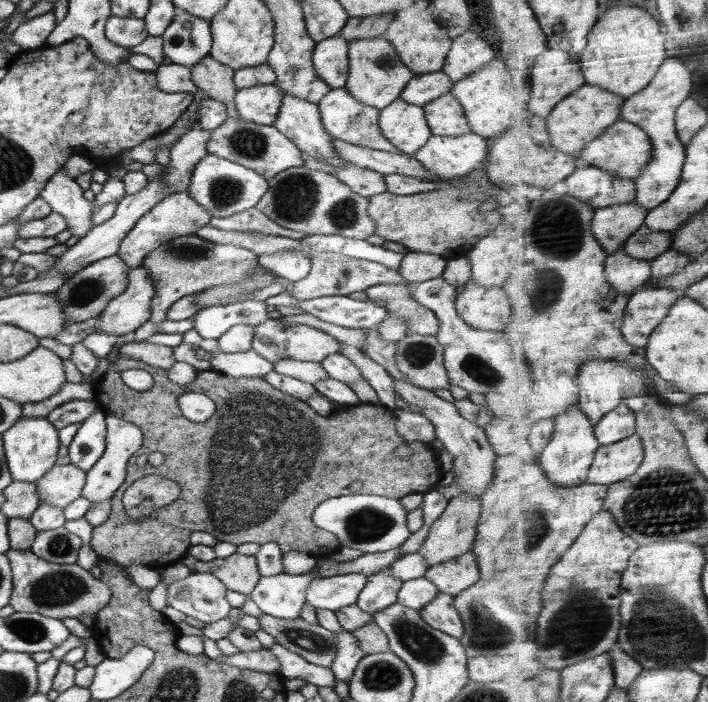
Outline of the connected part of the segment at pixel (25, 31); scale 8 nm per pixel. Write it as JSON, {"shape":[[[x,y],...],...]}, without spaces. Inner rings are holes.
{"shape":[[[53,10],[46,14],[39,14],[30,20],[25,20],[7,39],[21,47],[23,53],[40,49],[46,46],[46,40],[57,27],[57,23]]]}

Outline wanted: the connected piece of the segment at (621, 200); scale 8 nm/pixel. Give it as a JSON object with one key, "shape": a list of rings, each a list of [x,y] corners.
{"shape":[[[599,166],[578,168],[565,180],[567,192],[594,208],[630,204],[637,200],[637,181],[618,178]]]}

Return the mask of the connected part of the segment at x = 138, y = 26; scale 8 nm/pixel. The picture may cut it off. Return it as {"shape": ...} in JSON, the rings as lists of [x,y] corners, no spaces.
{"shape":[[[111,14],[105,24],[105,38],[110,43],[127,49],[138,46],[148,36],[143,19],[120,18]]]}

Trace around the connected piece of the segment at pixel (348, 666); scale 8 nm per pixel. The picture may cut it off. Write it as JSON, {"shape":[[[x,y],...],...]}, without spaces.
{"shape":[[[346,629],[336,633],[337,653],[330,670],[336,680],[348,682],[354,674],[355,668],[365,654],[365,650],[359,647],[358,639]]]}

